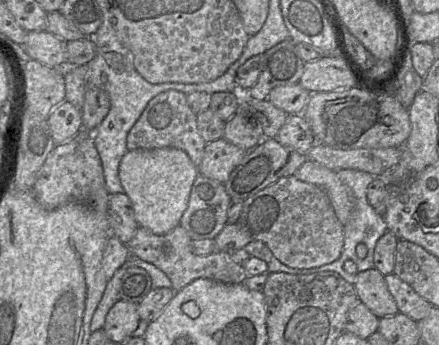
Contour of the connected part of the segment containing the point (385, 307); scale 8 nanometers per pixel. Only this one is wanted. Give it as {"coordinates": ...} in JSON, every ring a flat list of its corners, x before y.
{"coordinates":[[376,268,358,273,354,288,359,301,379,319,399,312,384,275]]}

